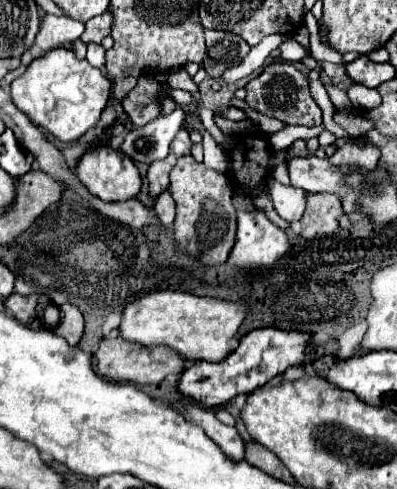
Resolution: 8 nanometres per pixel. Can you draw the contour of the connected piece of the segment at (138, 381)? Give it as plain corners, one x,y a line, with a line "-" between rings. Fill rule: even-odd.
103,339
97,351
99,373
107,379
121,381
121,383
135,383
135,385
149,385
161,383
167,375
181,375
185,371
185,359
171,351
171,347
139,347
139,343
127,343
125,339

